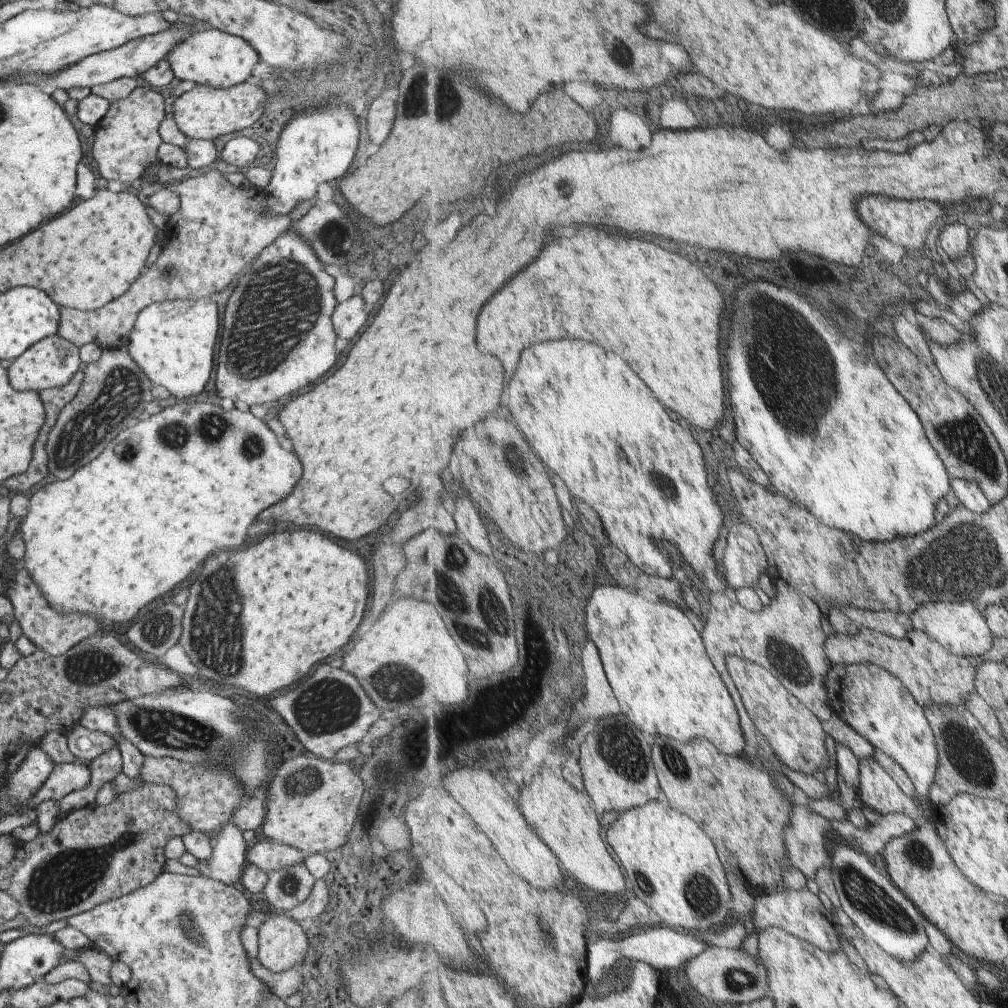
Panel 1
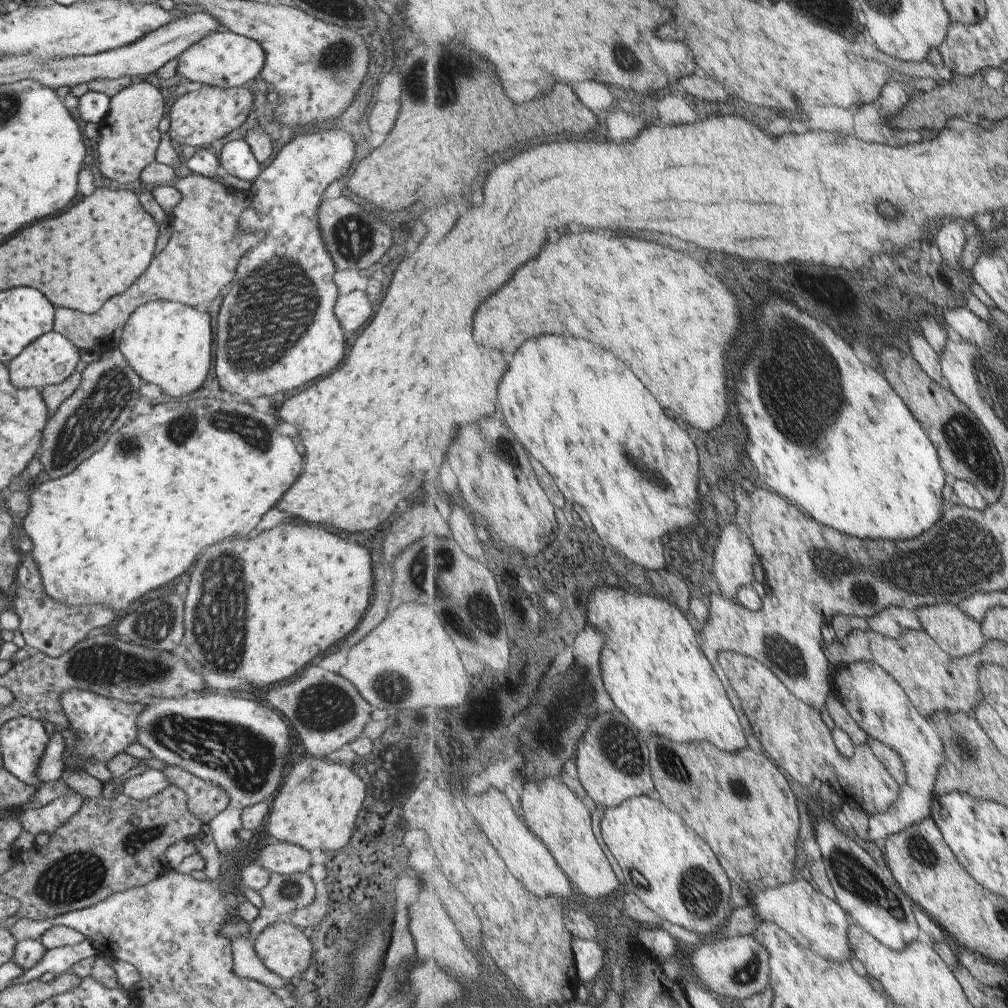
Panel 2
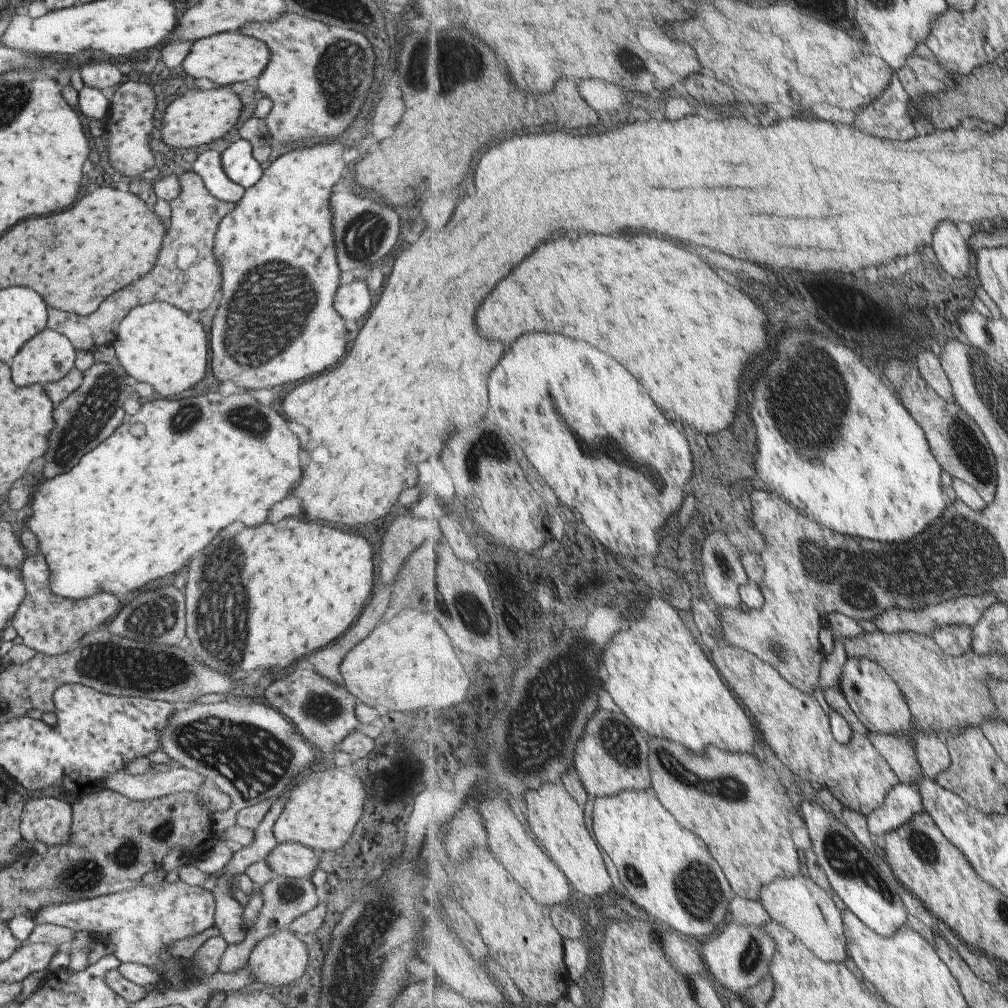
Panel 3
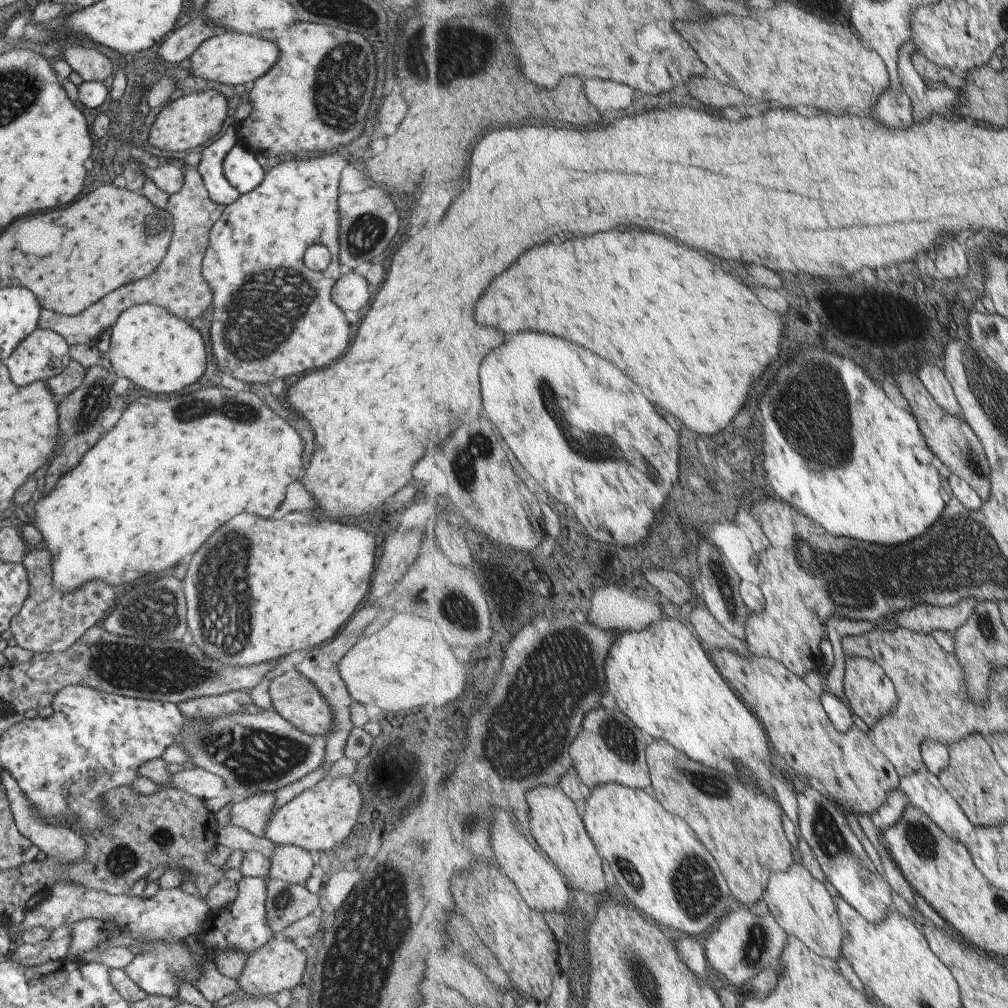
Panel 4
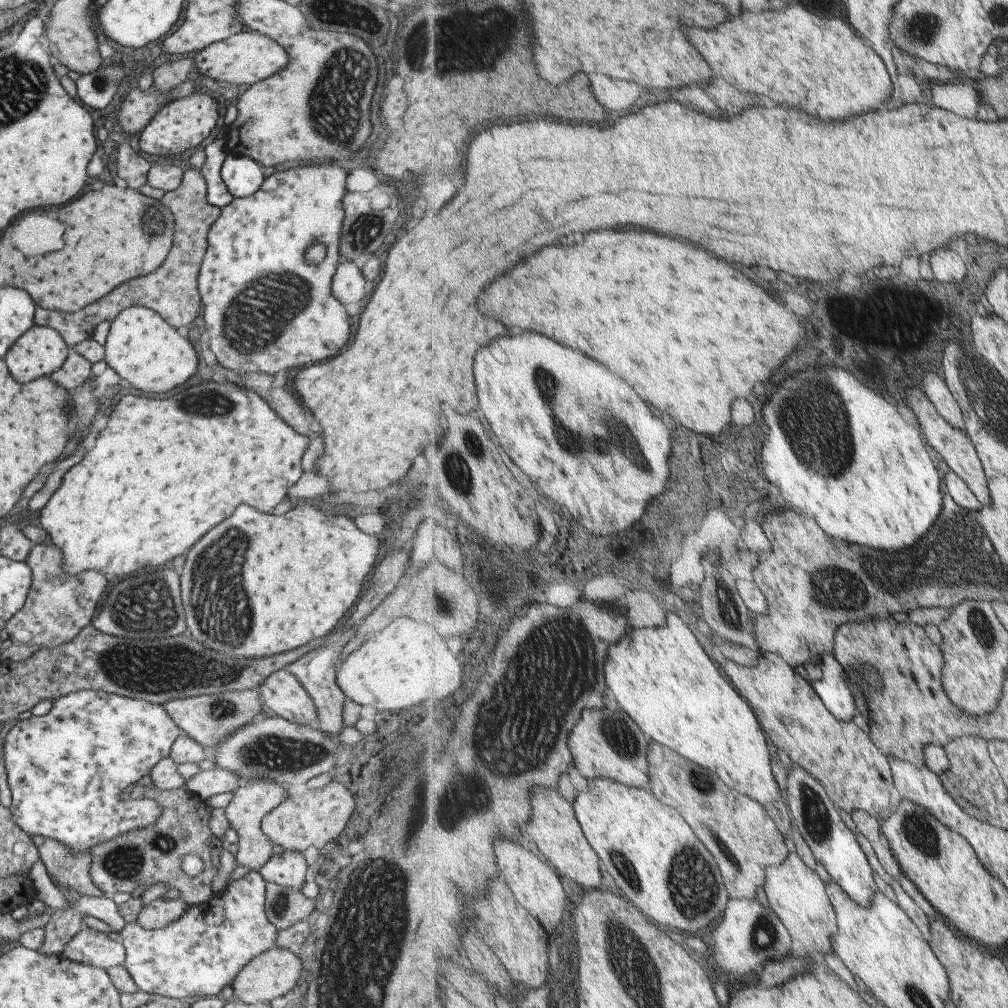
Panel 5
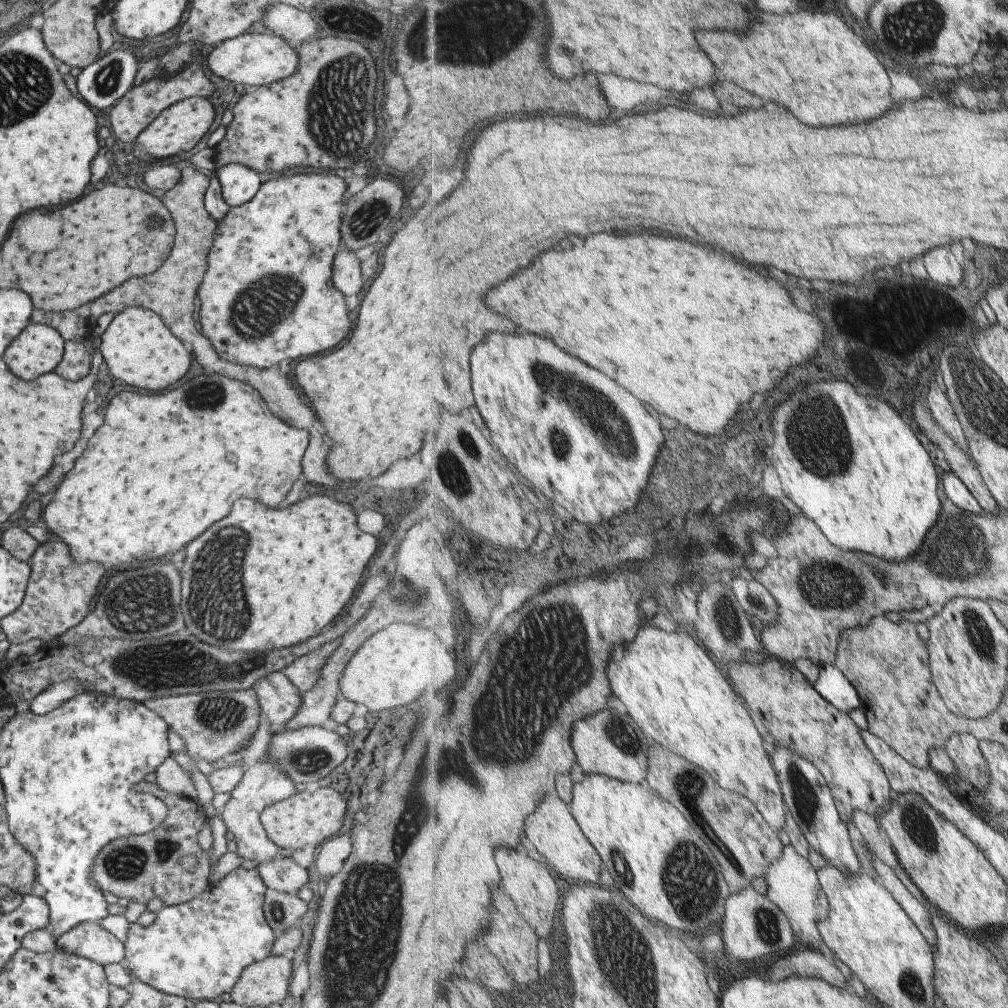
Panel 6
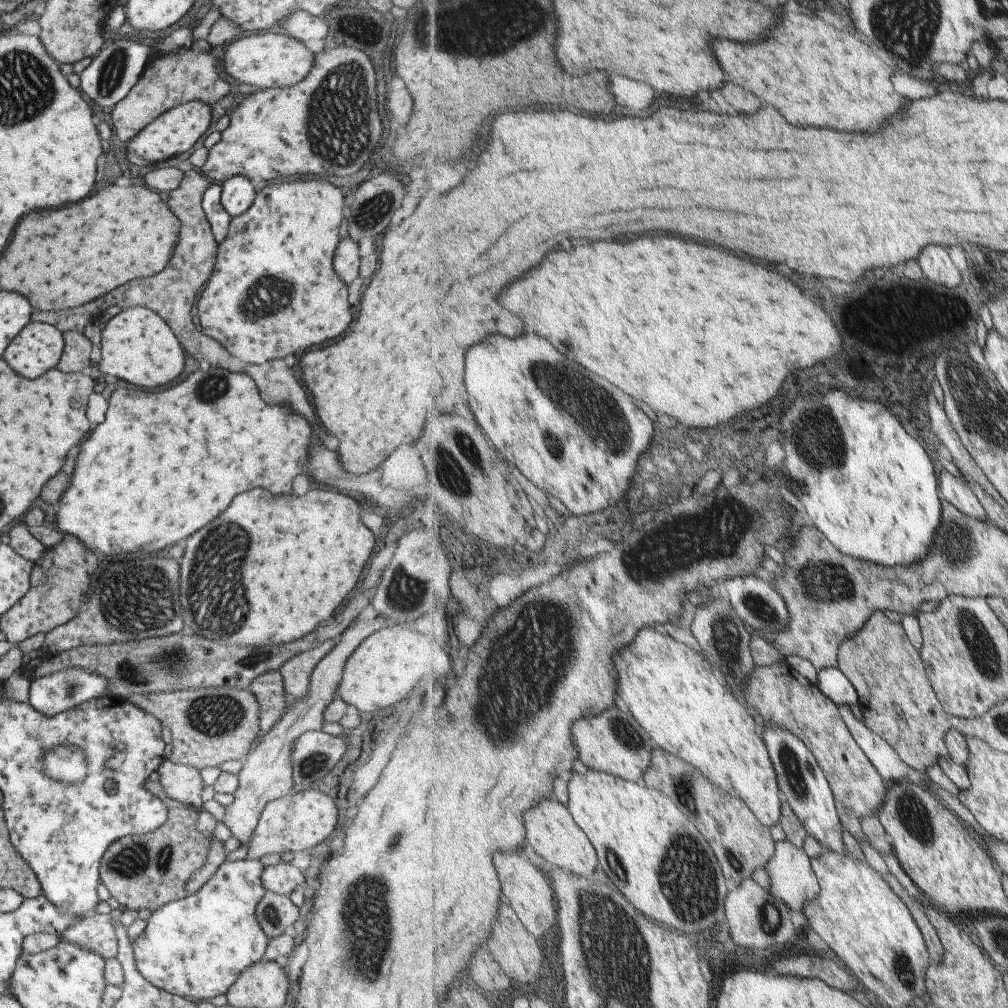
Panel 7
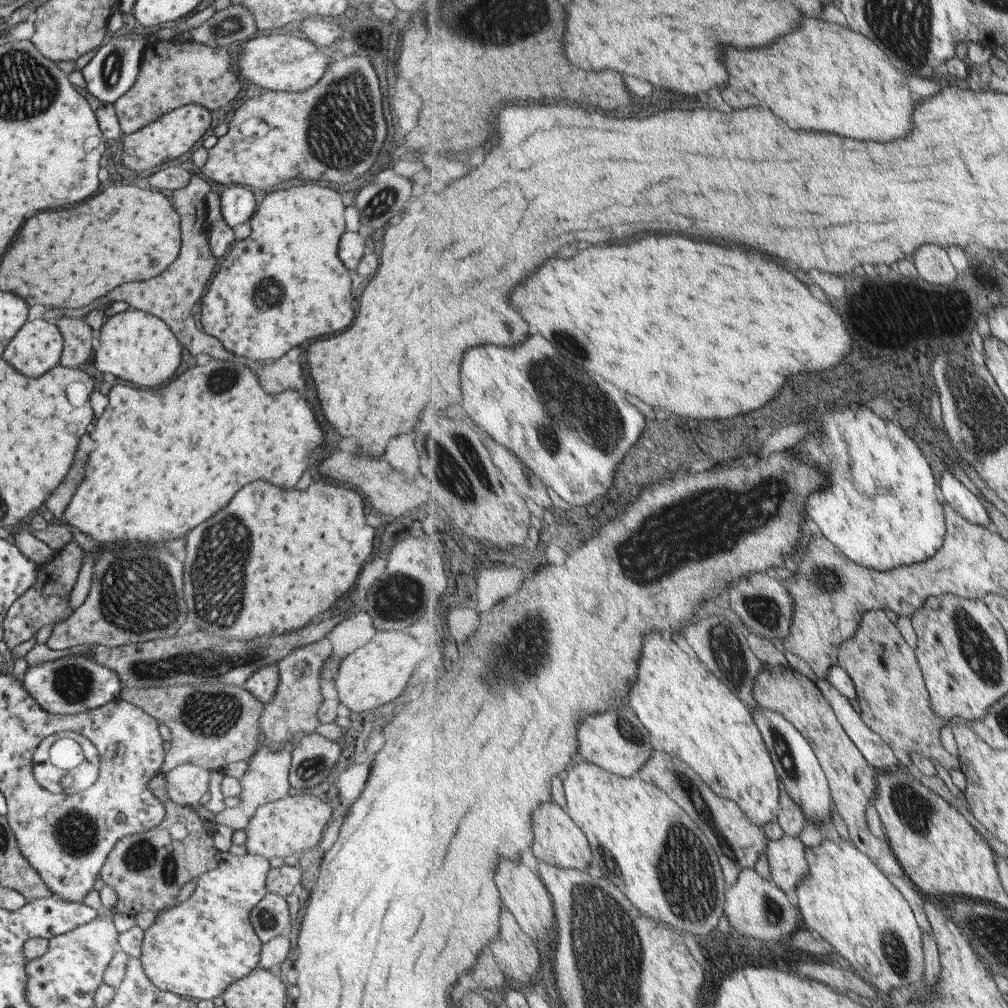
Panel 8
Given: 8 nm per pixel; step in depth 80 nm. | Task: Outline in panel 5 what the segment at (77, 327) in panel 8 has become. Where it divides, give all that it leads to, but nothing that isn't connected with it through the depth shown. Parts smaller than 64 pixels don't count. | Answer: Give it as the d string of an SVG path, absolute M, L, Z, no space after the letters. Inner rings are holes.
M69 347L63 364L49 378L67 392L74 392L90 376L91 363Z

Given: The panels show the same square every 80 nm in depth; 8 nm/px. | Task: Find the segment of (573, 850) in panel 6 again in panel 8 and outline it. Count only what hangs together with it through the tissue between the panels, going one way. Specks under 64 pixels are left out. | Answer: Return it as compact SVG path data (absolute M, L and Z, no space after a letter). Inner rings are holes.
M547 802L547 804L539 806L539 812L535 812L533 824L535 824L535 844L531 851L539 862L551 863L572 870L587 870L589 868L589 862L594 858L590 840L569 812L565 812L559 804Z

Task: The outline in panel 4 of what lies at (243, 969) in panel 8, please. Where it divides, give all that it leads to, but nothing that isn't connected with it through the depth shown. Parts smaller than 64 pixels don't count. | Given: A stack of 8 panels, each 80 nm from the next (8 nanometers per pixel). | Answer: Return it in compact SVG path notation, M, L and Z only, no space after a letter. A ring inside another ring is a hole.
M259 876L242 877L237 882L237 893L234 900L226 904L225 906L210 910L209 916L207 916L207 922L201 926L201 932L193 932L191 935L195 935L197 943L202 947L204 954L208 960L212 962L215 968L215 956L221 954L221 952L237 952L241 950L241 956L246 959L251 956L257 948L263 948L265 942L269 942L274 937L273 930L267 926L264 916L264 903L266 900L266 879L259 878ZM137 936L133 942L133 946L139 949L139 953L131 956L131 962L122 970L127 977L147 995L159 995L167 998L177 998L178 982L183 981L187 984L195 986L196 981L201 975L201 965L195 961L190 948L185 941L187 936L159 938L159 940L143 940L141 936Z

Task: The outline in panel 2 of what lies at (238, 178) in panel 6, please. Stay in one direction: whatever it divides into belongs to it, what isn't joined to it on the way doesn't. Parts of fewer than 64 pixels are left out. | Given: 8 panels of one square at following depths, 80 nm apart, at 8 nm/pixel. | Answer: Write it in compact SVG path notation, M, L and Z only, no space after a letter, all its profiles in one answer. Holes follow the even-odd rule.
M241 138L223 144L218 161L221 172L229 173L241 180L253 182L261 171L261 166L255 160L247 141Z

